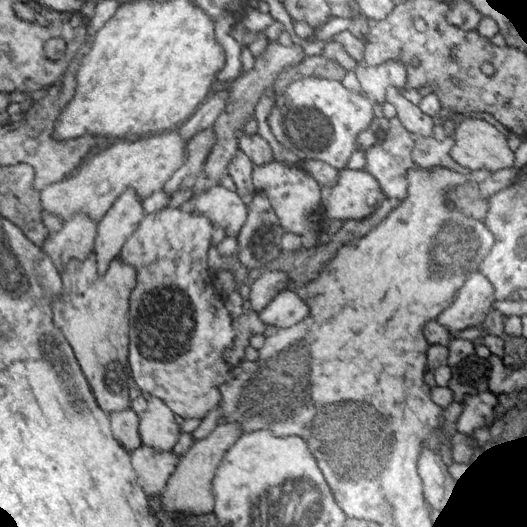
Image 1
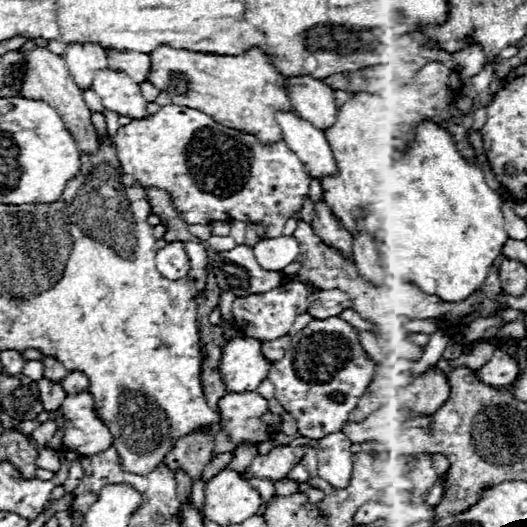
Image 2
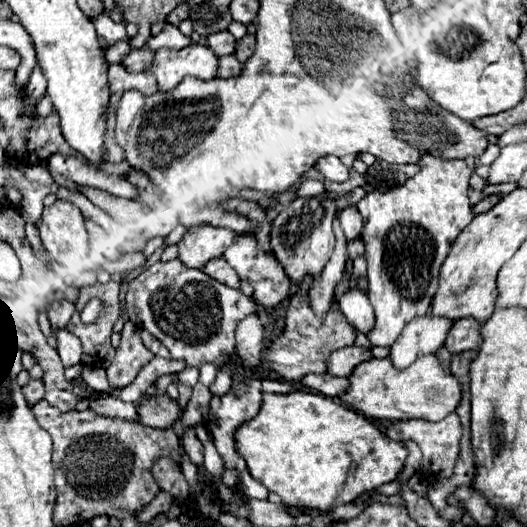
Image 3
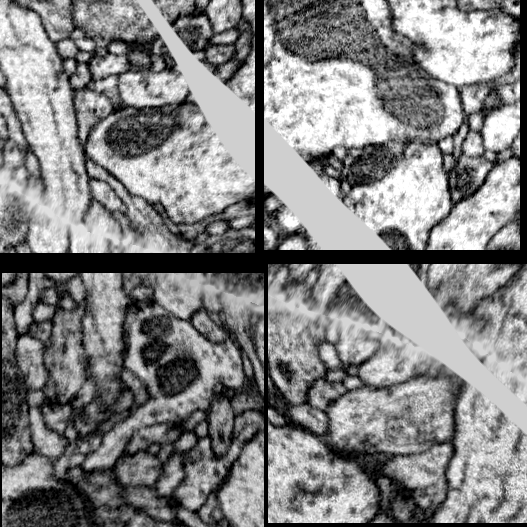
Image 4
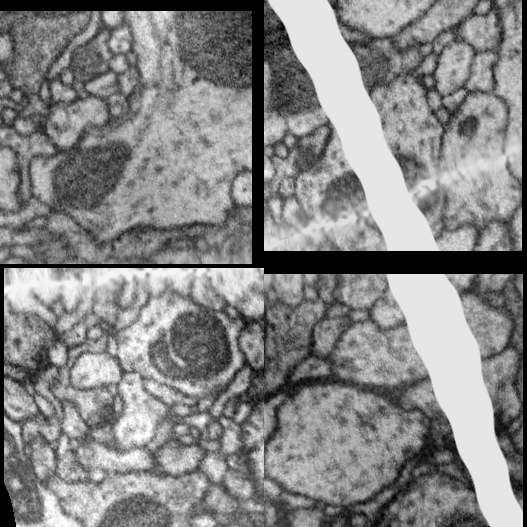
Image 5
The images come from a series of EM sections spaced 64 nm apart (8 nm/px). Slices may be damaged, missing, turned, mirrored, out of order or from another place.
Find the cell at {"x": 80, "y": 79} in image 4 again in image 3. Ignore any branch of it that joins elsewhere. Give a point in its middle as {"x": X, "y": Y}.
{"x": 118, "y": 52}

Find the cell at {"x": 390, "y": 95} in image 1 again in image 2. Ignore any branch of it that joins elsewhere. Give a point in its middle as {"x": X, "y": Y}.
{"x": 272, "y": 466}

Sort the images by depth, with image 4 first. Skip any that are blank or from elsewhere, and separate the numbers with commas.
4, 3, 5, 2, 1

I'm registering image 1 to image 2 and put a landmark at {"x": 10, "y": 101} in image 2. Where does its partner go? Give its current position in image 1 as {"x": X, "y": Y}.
{"x": 221, "y": 526}

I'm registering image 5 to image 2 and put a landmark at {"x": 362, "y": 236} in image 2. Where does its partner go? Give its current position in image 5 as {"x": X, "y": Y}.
{"x": 318, "y": 369}

